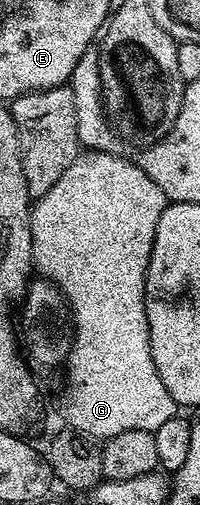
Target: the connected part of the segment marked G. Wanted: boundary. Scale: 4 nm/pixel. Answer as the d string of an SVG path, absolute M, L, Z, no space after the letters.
M102 149L80 153L79 157L69 164L65 176L45 192L43 198L34 203L31 211L31 257L36 271L39 270L44 279L52 286L59 287L63 292L67 305L71 308L73 319L73 337L71 351L67 354L65 371L67 370L67 387L63 390L63 414L67 417L66 425L70 429L86 434L92 440L106 440L117 436L121 432L134 430L149 430L154 432L165 424L165 420L176 417L177 407L173 396L169 396L169 388L161 384L161 376L157 372L157 364L153 364L153 352L149 344L149 324L147 323L147 309L145 300L147 296L147 265L151 259L153 240L157 232L157 220L161 220L161 212L169 205L168 198L163 195L161 188L153 182L151 177L140 168L138 161L129 162L125 158L118 158L115 154L103 154Z

